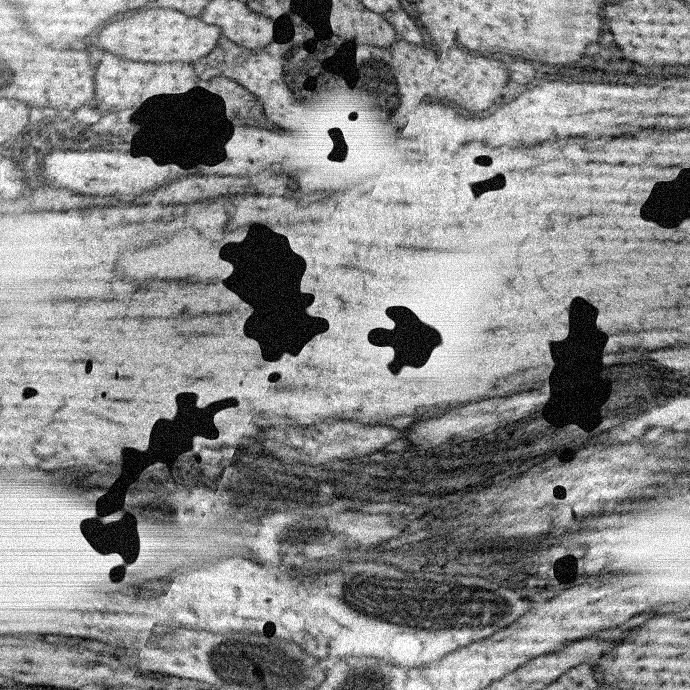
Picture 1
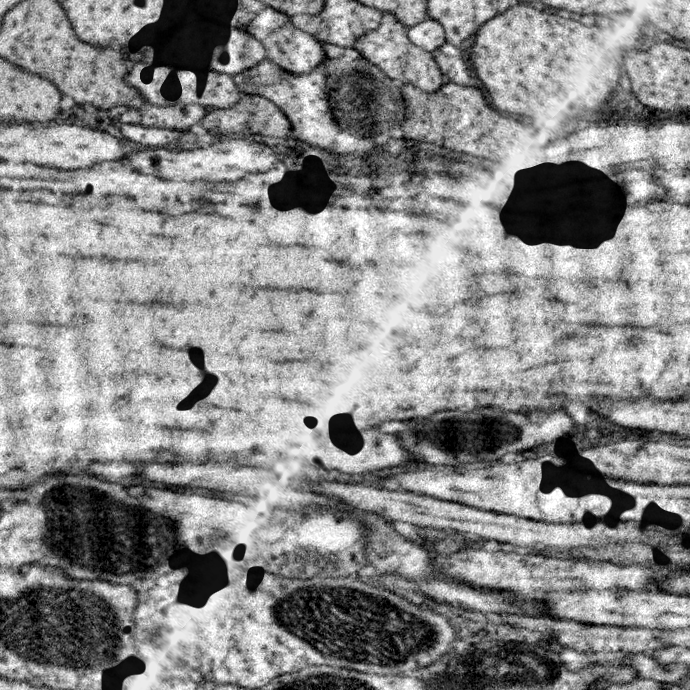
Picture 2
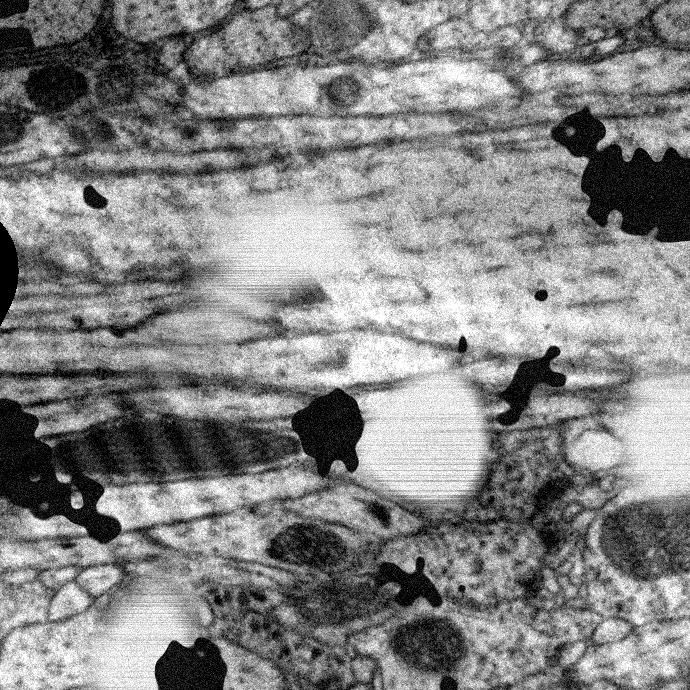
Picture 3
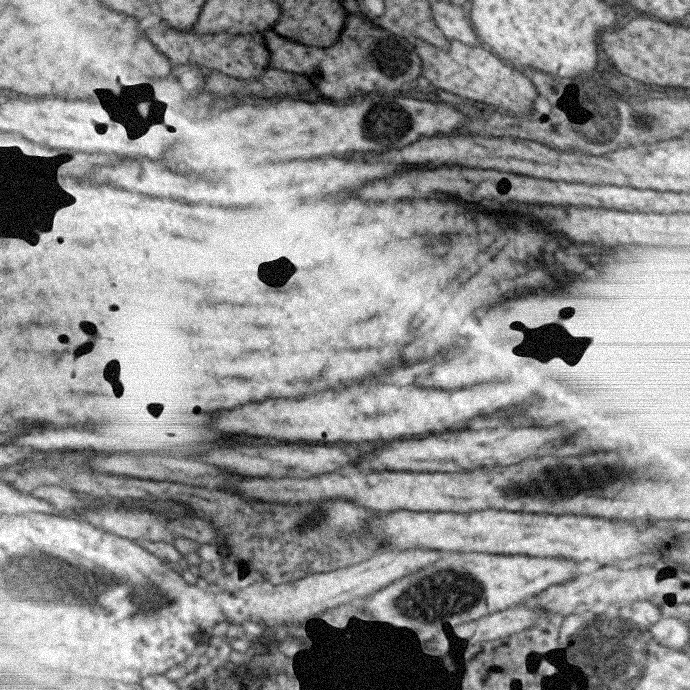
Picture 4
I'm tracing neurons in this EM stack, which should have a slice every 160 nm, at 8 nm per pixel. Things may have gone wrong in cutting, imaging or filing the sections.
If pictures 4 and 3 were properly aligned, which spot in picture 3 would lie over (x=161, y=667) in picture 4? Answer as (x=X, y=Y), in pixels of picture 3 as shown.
(x=622, y=609)

